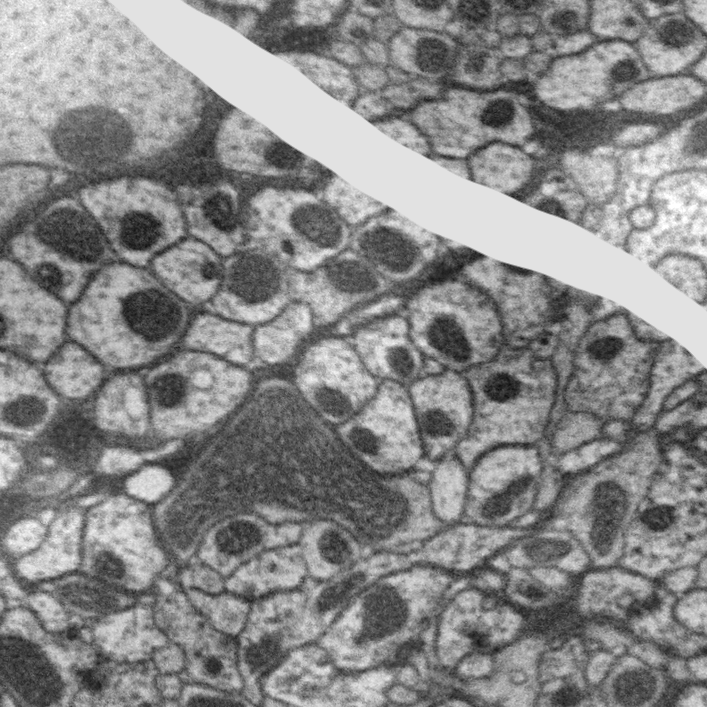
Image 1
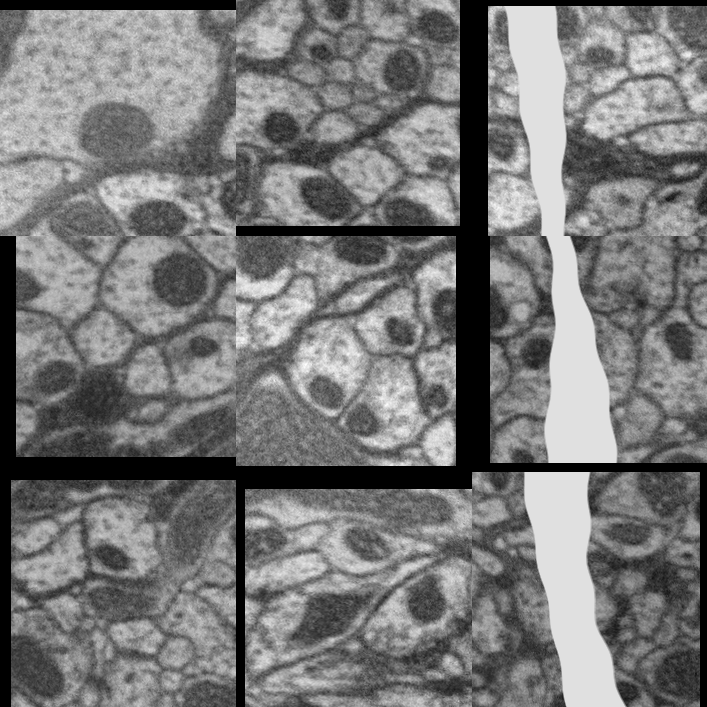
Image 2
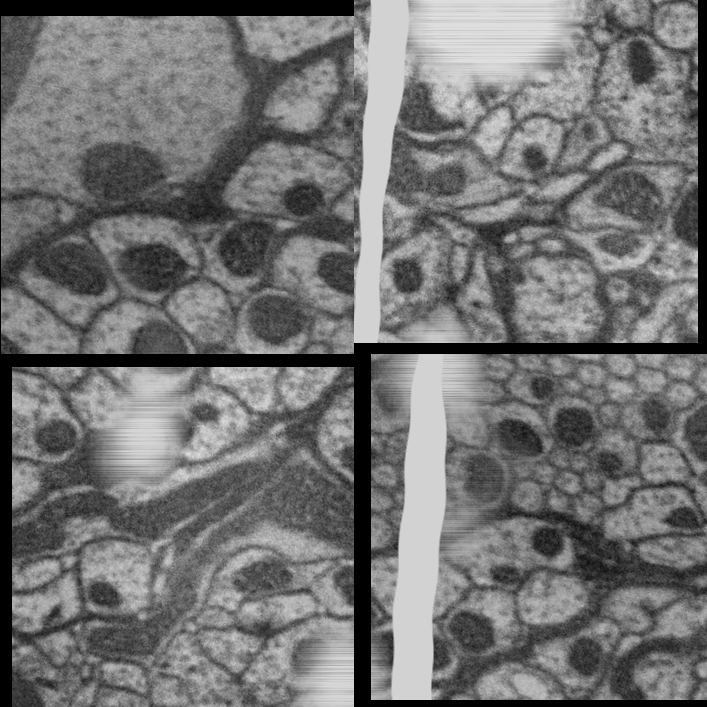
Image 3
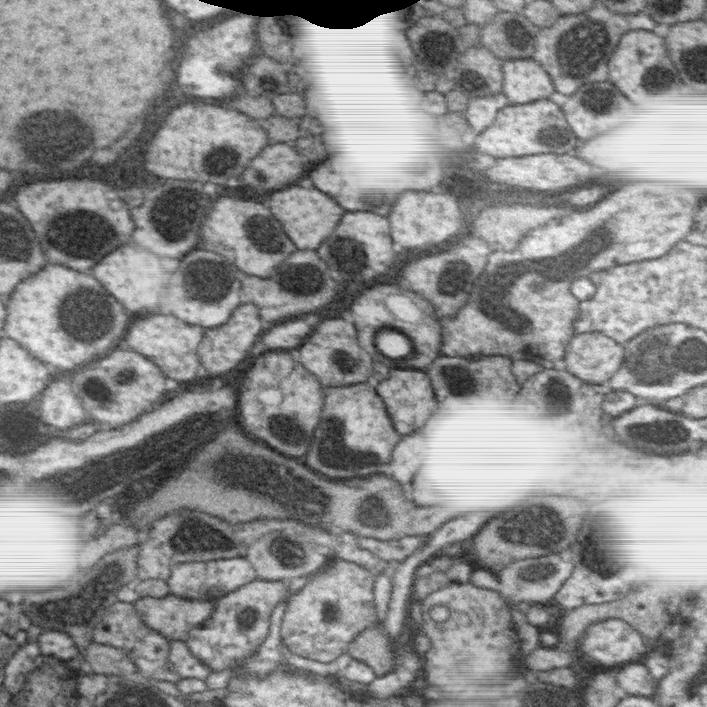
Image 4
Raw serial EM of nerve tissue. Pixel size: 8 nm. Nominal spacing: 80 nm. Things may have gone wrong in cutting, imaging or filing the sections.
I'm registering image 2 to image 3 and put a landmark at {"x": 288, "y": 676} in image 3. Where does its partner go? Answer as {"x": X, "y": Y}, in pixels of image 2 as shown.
{"x": 299, "y": 634}

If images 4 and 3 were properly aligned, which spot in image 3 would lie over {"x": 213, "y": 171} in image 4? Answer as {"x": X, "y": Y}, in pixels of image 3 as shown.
{"x": 285, "y": 206}

